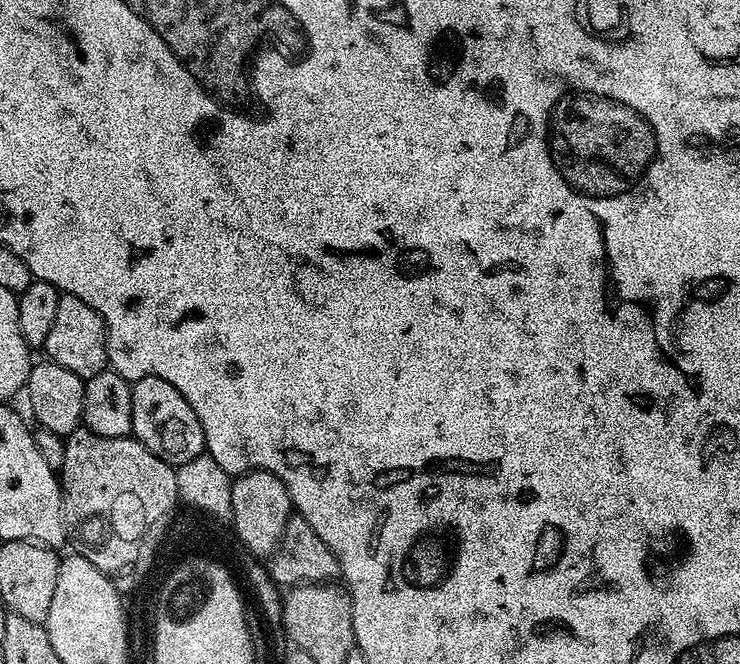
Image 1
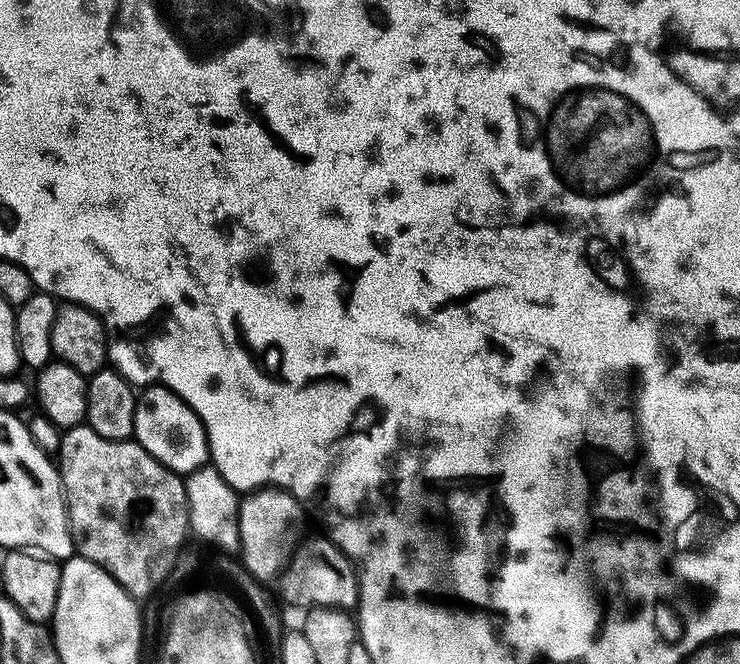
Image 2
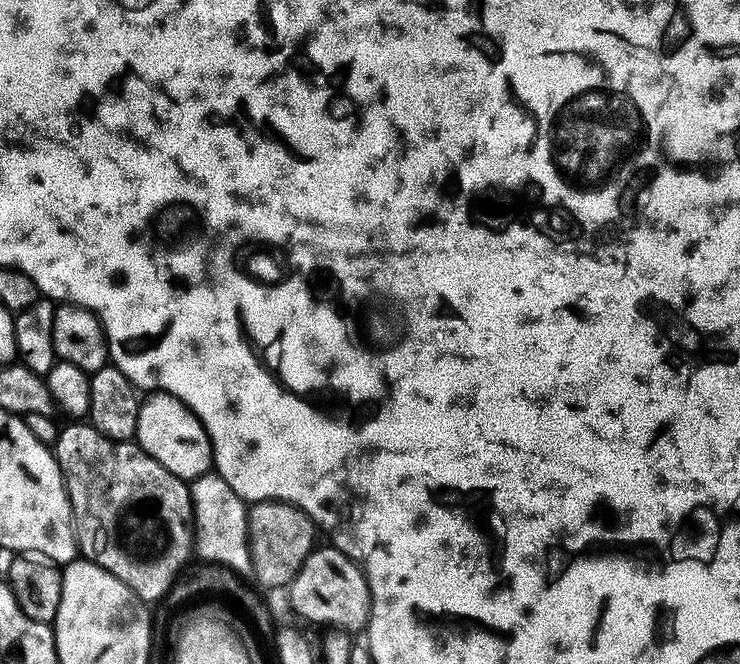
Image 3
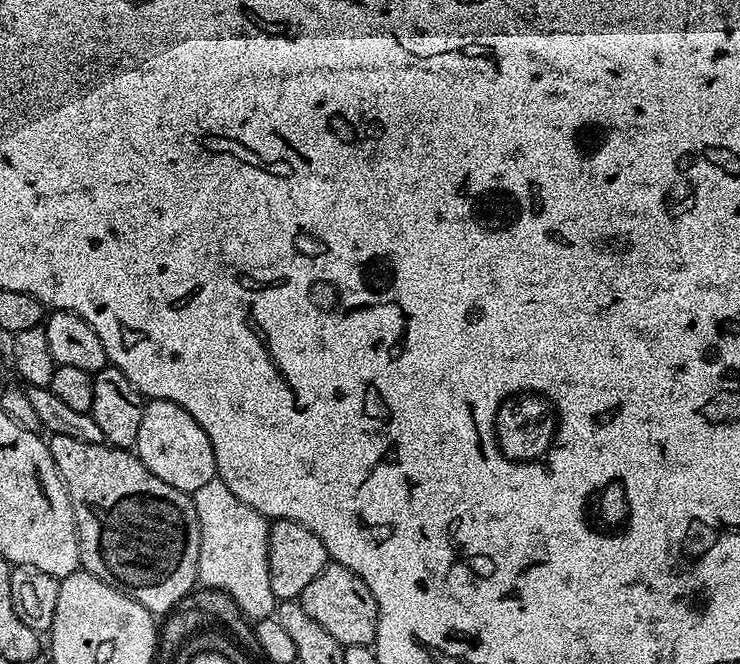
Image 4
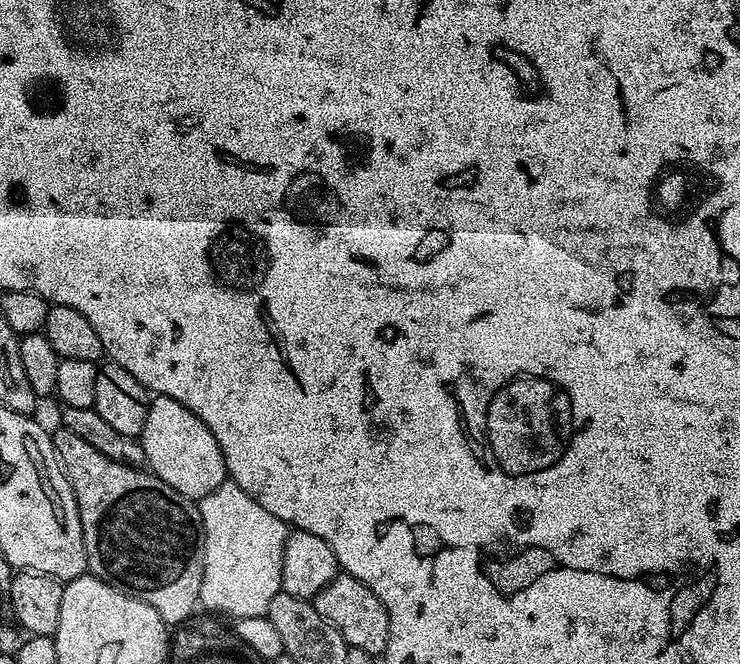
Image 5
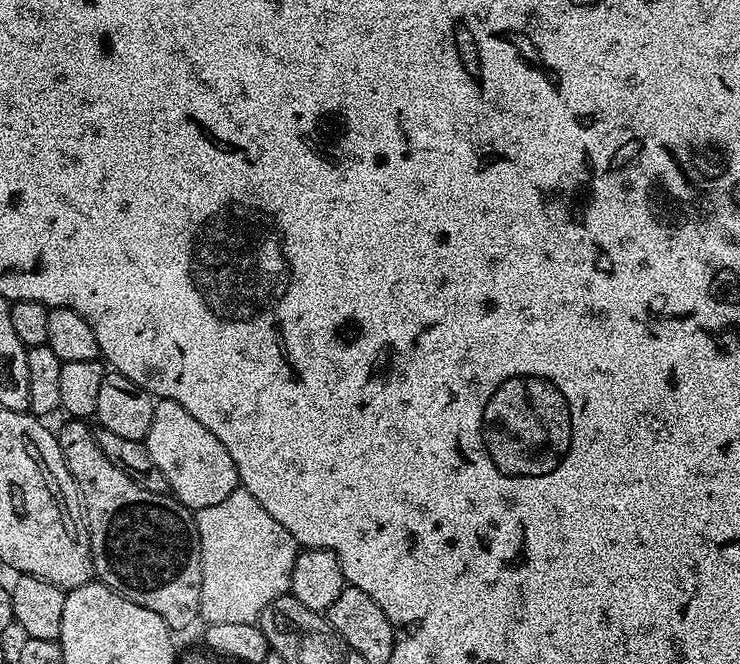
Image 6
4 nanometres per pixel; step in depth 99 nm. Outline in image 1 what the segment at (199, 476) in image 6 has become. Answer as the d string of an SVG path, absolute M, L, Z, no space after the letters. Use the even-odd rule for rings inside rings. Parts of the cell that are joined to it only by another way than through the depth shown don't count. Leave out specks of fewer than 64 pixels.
M147 376L132 384L132 431L153 456L167 460L173 466L190 462L205 451L204 431L186 398L170 382L157 376Z

